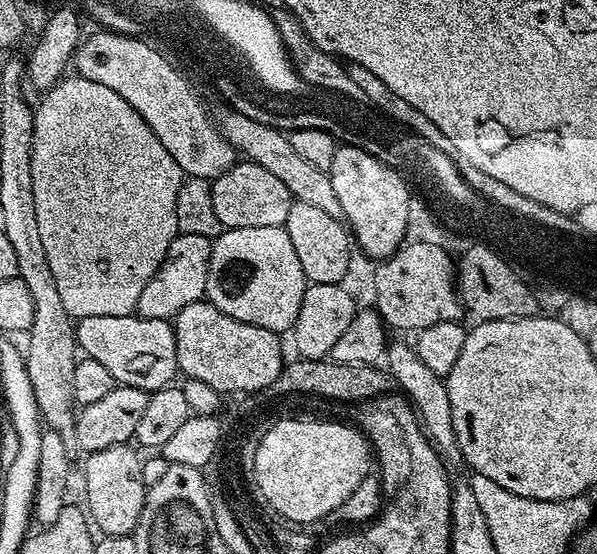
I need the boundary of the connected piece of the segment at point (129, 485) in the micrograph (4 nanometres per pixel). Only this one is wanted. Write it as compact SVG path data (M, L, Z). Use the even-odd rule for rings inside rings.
M119 443L110 449L91 452L82 463L83 498L88 498L87 514L104 535L132 535L144 508L146 488L142 481L142 455L135 446Z

